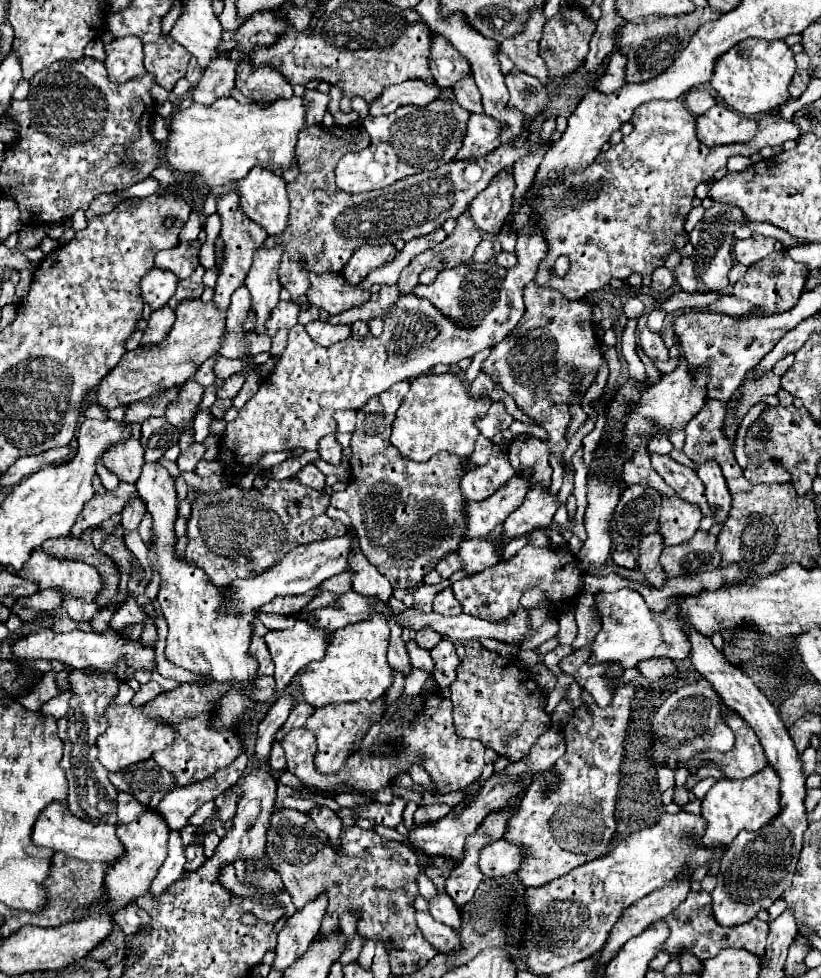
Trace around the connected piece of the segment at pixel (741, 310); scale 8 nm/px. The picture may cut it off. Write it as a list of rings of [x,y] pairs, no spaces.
[[[724,296],[716,304],[708,306],[706,310],[708,312],[724,312],[724,314],[730,314],[730,316],[744,316],[746,312],[752,312],[752,306],[746,300],[738,300],[734,296]]]

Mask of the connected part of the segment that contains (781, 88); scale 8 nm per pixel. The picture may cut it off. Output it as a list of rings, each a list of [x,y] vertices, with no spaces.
[[[748,38],[732,46],[714,66],[712,74],[712,88],[724,98],[728,106],[732,106],[736,112],[744,116],[762,116],[768,114],[782,104],[790,100],[788,94],[788,84],[796,72],[796,62],[794,62],[794,52],[784,40],[756,40]]]

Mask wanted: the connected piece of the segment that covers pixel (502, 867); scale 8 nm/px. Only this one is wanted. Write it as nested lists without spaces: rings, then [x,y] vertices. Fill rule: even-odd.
[[[504,838],[484,846],[484,850],[480,854],[480,870],[488,878],[512,874],[520,868],[522,862],[524,862],[524,848],[518,844],[512,844],[508,840],[504,842]]]

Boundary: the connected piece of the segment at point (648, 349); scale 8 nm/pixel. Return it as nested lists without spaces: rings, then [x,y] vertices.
[[[642,328],[640,330],[640,344],[642,344],[642,350],[646,352],[648,358],[662,360],[662,362],[668,362],[670,360],[668,348],[664,346],[660,334],[652,334],[648,328]]]

